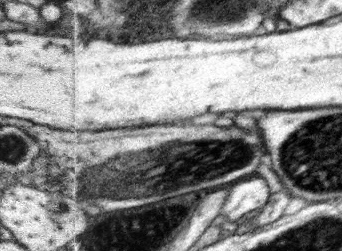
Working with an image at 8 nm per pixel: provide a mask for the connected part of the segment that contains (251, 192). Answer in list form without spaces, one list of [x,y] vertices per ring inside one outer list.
[[[259,174],[234,183],[231,190],[222,215],[233,222],[241,222],[253,210],[262,209],[273,196],[269,182]]]

